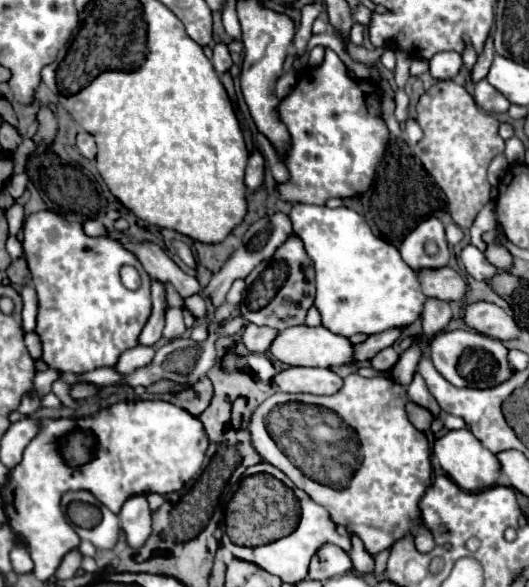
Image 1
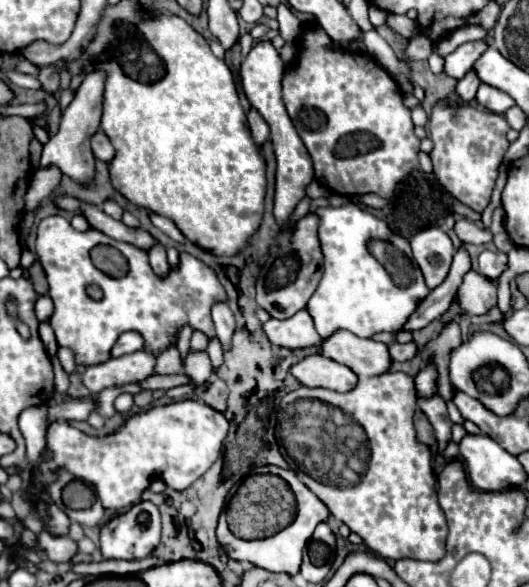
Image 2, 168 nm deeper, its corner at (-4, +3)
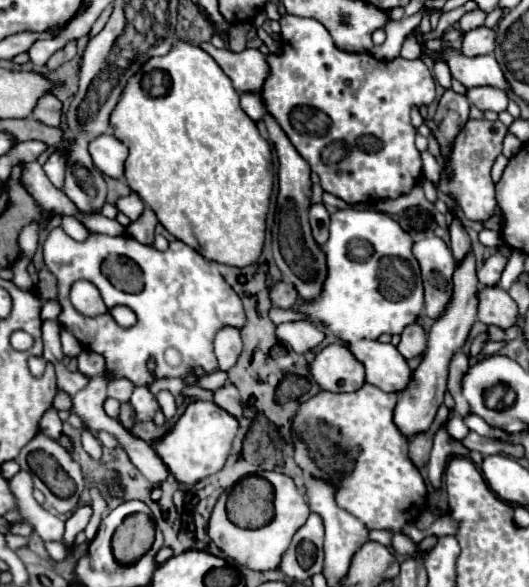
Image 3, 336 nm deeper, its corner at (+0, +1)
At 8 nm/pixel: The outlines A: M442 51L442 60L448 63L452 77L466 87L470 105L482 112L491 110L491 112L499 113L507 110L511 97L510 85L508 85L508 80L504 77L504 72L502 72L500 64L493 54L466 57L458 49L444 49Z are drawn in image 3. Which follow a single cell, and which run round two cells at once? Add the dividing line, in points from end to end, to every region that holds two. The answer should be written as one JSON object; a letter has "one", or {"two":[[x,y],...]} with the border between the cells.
{"A":{"two":[[467,89],[474,86],[491,85],[503,89],[509,94]]}}

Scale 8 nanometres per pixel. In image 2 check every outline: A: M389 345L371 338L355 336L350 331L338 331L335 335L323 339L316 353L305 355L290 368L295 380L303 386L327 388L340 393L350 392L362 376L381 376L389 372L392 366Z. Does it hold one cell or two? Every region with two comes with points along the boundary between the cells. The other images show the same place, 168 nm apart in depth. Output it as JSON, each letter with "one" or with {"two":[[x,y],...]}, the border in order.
{"A":{"two":[[317,352],[347,365],[359,376]]}}

